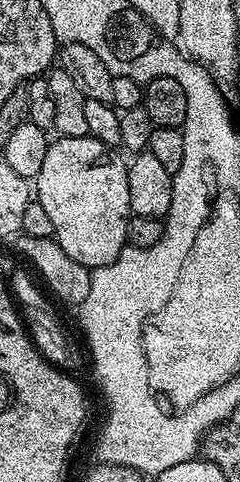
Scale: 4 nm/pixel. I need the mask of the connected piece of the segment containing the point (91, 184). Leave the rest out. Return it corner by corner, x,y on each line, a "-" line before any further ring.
58,135
50,143
47,158
43,158
43,170
35,178
36,203
47,210
47,218
51,218
53,227
52,238
63,251
75,258
75,262
83,262
90,270
102,268
115,258
127,246
129,239
129,195
127,194
127,164
120,160
111,148
93,136
63,136

